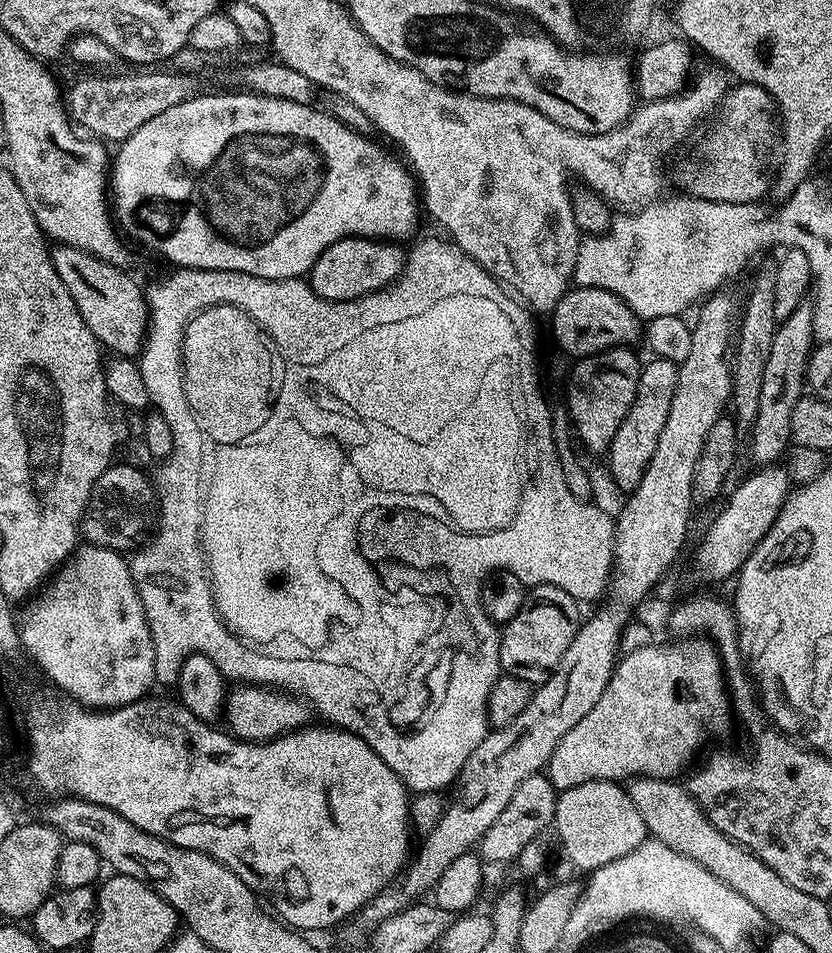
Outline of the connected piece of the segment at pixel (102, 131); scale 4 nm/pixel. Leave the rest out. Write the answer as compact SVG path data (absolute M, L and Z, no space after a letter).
M134 70L130 76L90 74L86 80L78 81L66 92L66 107L73 125L101 141L123 142L138 126L146 126L150 118L158 118L162 110L170 110L170 106L178 106L197 95L198 88L192 81L195 79L175 70L156 71L160 70Z

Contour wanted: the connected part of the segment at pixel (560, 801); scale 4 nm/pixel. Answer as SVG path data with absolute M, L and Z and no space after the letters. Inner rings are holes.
M614 780L582 782L582 786L559 793L556 798L555 832L568 855L567 863L573 869L581 868L584 874L591 874L598 866L606 866L606 862L622 858L622 854L630 854L630 850L637 848L648 836L642 814L638 814L627 791Z

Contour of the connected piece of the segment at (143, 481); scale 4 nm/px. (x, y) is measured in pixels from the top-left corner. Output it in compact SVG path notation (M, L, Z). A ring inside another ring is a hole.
M116 462L105 470L98 482L94 482L94 490L80 520L80 535L87 543L106 546L124 554L143 545L153 535L157 524L158 493L155 483L142 469Z

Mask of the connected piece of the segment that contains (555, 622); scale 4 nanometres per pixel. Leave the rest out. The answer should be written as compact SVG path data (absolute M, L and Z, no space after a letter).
M553 584L535 585L527 593L522 610L503 625L500 632L500 670L505 676L522 678L527 684L539 686L562 662L562 654L570 650L574 634L582 623L581 605L566 590Z

